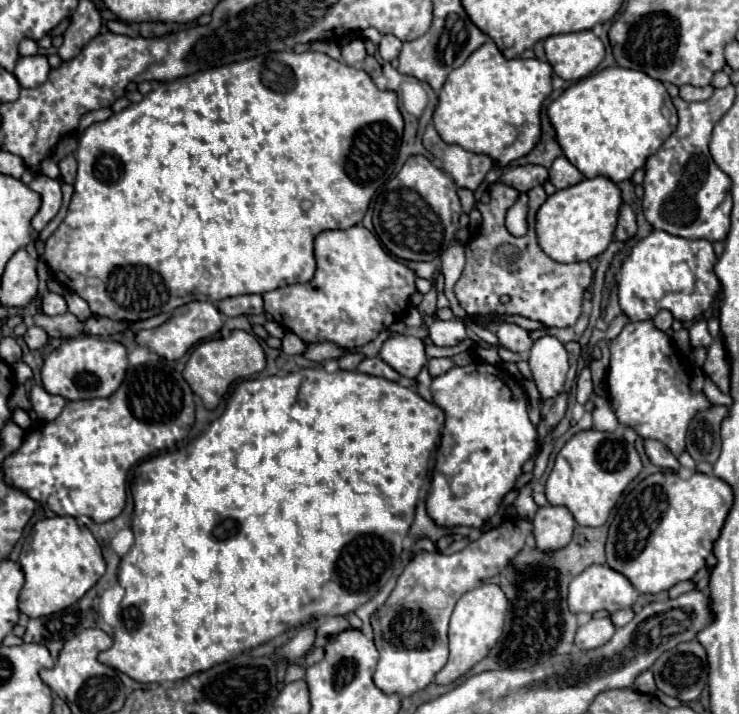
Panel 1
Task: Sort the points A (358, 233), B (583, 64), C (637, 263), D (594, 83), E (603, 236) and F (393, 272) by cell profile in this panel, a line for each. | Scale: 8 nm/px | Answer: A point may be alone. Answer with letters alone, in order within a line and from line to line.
A F
B
C
D
E

